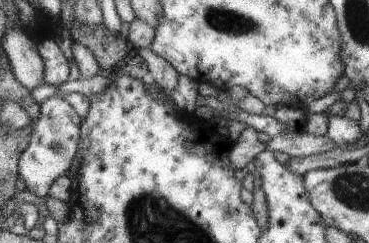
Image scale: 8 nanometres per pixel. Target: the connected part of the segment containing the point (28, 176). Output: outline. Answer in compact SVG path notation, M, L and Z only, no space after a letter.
M57 95L38 104L39 119L30 126L29 145L19 158L18 173L23 188L44 198L56 179L69 175L69 168L78 152L81 117L65 98Z

